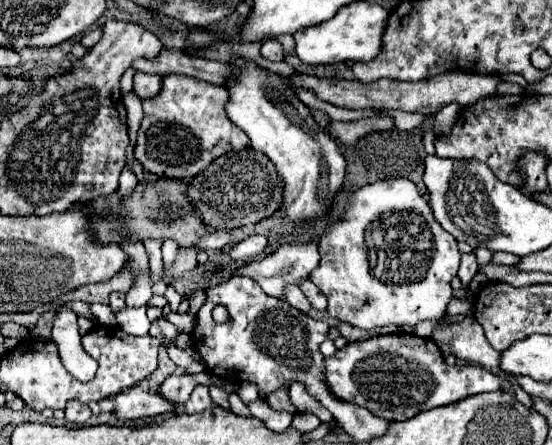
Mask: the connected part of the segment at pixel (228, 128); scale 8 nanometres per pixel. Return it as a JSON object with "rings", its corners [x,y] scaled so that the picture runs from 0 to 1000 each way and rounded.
{"rings":[[[297,171],[290,211],[283,211],[283,220],[257,225],[261,265],[254,274],[250,315],[246,315],[246,333],[243,333],[246,360],[261,373],[261,382],[268,382],[290,400],[319,400],[319,404],[337,409],[337,404],[348,404],[355,391],[362,391],[395,351],[402,351],[417,337],[446,333],[449,306],[413,270],[409,247],[406,247],[409,229],[413,229],[413,202],[406,193],[348,180],[341,171]]]}

